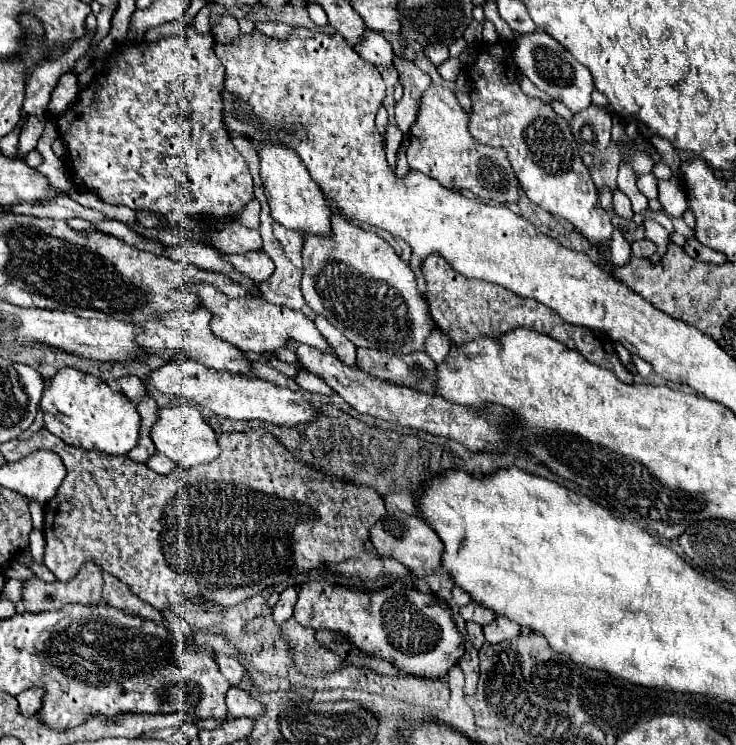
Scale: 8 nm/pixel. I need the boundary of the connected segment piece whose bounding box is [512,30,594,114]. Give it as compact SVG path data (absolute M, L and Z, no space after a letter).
M536 30L532 34L518 36L512 42L514 48L514 60L522 74L526 74L542 92L552 96L554 100L560 100L566 108L570 108L572 114L584 110L590 106L590 94L594 90L592 76L588 68L584 68L560 42L556 42L552 36L548 36L542 30Z

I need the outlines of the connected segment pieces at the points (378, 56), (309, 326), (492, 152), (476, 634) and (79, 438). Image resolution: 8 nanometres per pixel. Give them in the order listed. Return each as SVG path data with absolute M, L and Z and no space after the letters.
M368 30L364 36L364 42L360 44L360 48L354 48L364 60L372 62L374 66L382 66L388 68L392 66L394 60L394 52L390 42L386 40L386 36L382 32L376 30Z
M200 286L200 306L212 312L210 328L216 338L230 342L232 346L244 352L274 352L280 346L286 346L288 340L298 344L308 344L320 352L330 352L330 346L316 330L314 322L308 320L302 312L290 310L286 306L276 306L264 298L228 298L212 286Z
M430 86L420 98L420 114L410 130L406 158L412 170L434 178L448 190L472 196L488 206L504 206L518 202L520 198L520 182L512 172L508 154L502 148L480 144L468 132L468 114L462 110L456 96L442 86Z
M468 622L468 624L466 624L466 630L468 630L468 636L470 636L474 648L480 650L482 644L484 644L484 632L482 632L482 626L478 626L478 624L474 624L474 622Z
M62 368L52 380L48 380L40 410L44 412L46 430L70 446L104 454L126 454L138 444L140 414L136 412L136 406L122 392L114 392L100 378L80 370Z

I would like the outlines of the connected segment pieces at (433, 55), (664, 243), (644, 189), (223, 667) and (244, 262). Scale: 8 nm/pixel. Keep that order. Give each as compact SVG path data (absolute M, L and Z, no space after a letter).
M426 46L424 54L430 58L434 66L440 66L448 60L448 48L446 46Z
M654 220L644 222L644 226L646 226L648 238L656 244L656 256L658 256L658 260L662 260L666 256L666 248L668 248L668 230L664 226L660 226L658 222L654 222Z
M654 174L638 176L638 178L636 178L636 186L638 186L638 190L640 190L648 200L658 198L658 180L656 180Z
M218 656L218 664L220 664L220 672L224 674L224 678L232 684L238 686L242 682L242 678L246 676L246 668L238 658L228 658L228 656Z
M256 250L256 252L246 252L246 254L230 254L226 256L226 260L240 272L244 274L246 278L254 280L256 284L268 280L274 272L274 264L272 260L262 252L262 250Z

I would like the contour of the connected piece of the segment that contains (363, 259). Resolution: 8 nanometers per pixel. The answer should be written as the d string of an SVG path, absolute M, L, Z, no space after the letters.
M342 214L330 216L332 234L304 234L302 248L302 294L306 304L338 328L356 348L376 348L384 352L410 354L424 350L424 340L432 330L432 320L424 300L416 290L414 272L394 252L394 248L374 232L356 228Z

